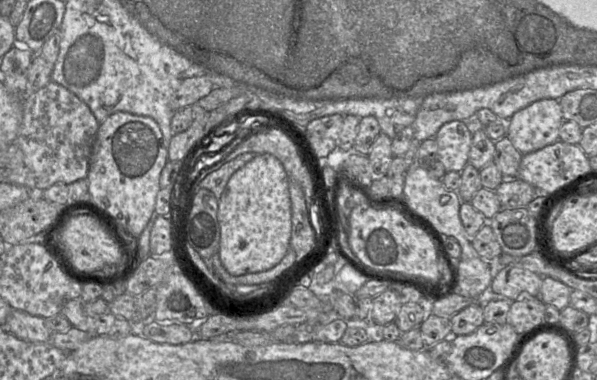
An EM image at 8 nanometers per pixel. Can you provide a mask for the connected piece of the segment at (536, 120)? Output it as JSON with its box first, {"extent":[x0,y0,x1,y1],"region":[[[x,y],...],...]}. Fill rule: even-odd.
{"extent":[507,100,562,155],"region":[[[538,100],[511,117],[507,137],[513,146],[525,155],[559,140],[562,123],[559,100]]]}

